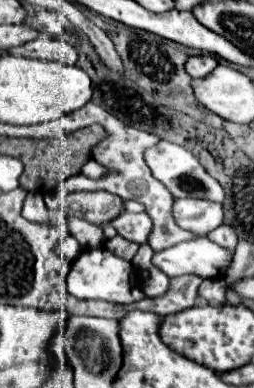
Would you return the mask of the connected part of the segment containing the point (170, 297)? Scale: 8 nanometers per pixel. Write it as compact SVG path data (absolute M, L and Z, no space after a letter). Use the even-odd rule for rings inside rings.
M186 275L186 277L174 277L170 279L170 287L164 295L160 297L146 297L138 303L130 305L130 311L140 309L140 311L152 311L160 317L168 317L172 313L190 309L196 305L196 297L198 297L198 285L202 283L202 279L196 279L196 275Z

